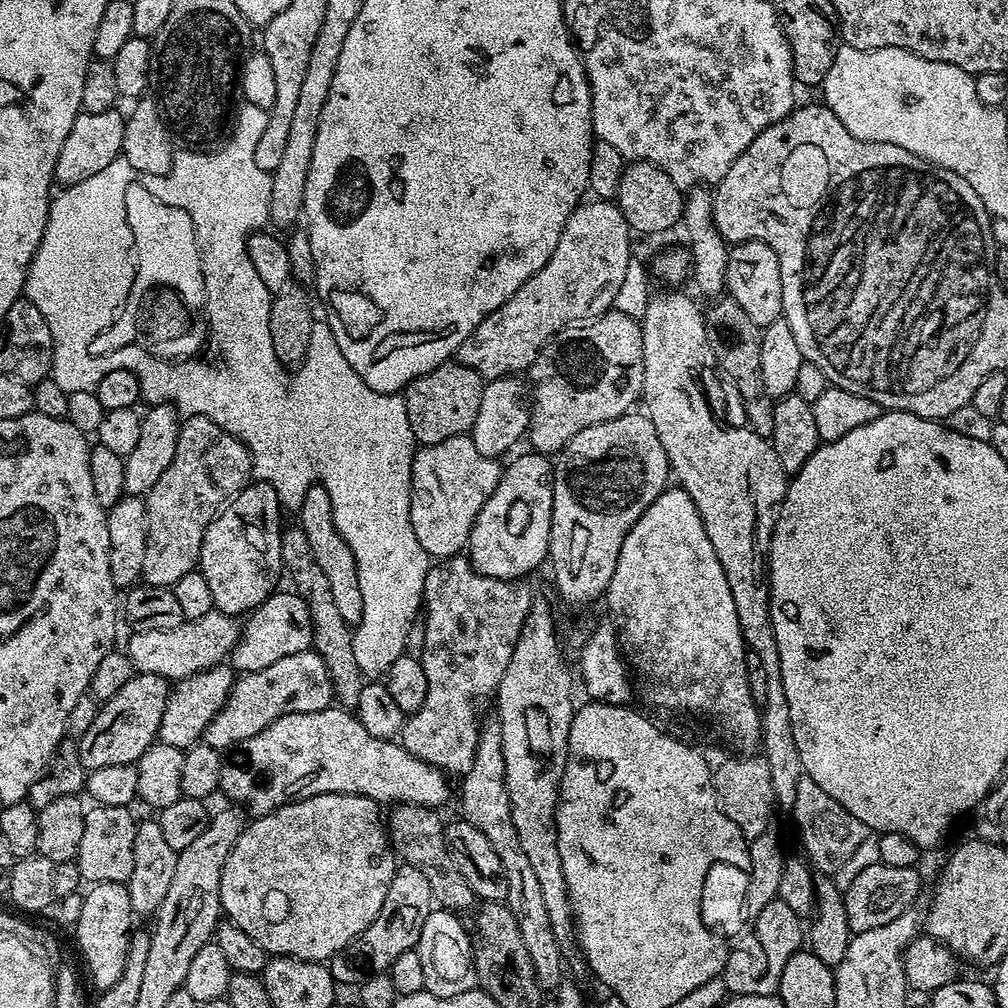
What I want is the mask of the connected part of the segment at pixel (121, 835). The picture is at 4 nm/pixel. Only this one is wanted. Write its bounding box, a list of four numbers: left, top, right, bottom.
[75,804,138,885]

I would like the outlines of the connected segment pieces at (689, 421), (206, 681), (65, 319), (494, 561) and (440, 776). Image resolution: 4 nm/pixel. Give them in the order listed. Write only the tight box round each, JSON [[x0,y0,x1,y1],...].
[[640,290,805,810],[159,663,238,750],[23,158,430,677],[466,450,554,581],[219,706,450,817]]

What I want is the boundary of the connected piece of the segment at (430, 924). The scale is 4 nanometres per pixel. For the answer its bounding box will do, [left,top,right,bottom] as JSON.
[414,910,477,998]

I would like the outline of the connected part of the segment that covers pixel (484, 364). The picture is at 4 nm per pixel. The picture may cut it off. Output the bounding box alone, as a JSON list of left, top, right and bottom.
[455,198,634,381]

